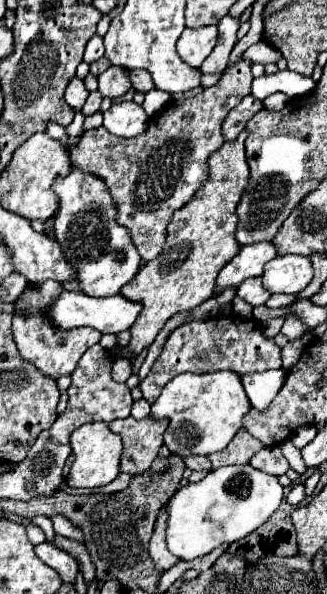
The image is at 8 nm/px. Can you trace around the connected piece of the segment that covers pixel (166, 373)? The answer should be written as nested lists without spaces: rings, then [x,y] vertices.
[[[211,317],[205,321],[191,321],[177,327],[169,335],[161,355],[157,357],[149,375],[141,381],[139,389],[143,397],[149,403],[153,403],[159,397],[159,391],[165,387],[165,383],[185,371],[193,371],[193,373],[233,371],[237,375],[247,375],[247,373],[259,373],[259,371],[269,371],[279,367],[281,367],[281,349],[275,345],[273,339],[265,339],[261,335],[255,319]]]

